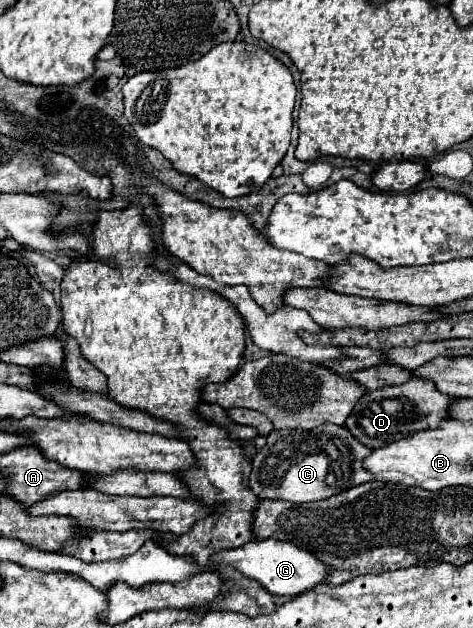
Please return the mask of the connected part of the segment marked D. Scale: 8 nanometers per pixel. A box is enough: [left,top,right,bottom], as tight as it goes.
[345,379,453,449]

